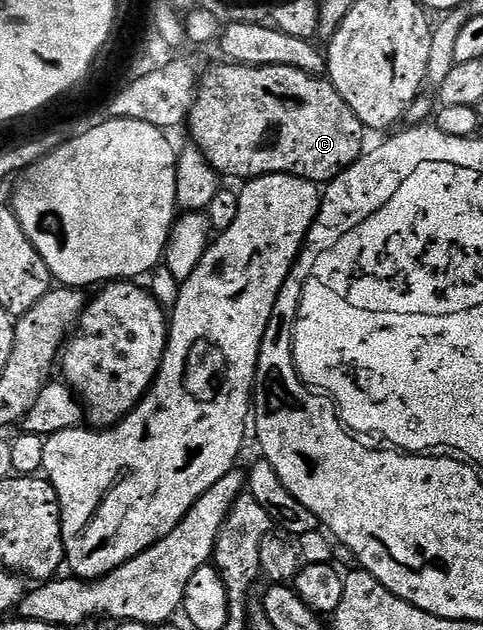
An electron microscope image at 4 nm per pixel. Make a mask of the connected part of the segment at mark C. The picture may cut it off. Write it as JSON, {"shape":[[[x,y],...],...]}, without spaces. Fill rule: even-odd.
{"shape":[[[219,62],[216,68],[202,73],[189,117],[194,147],[203,153],[220,177],[236,176],[239,182],[259,176],[285,174],[320,186],[337,179],[365,151],[363,123],[349,110],[345,98],[337,94],[330,80],[310,76],[293,66],[250,68]]]}

